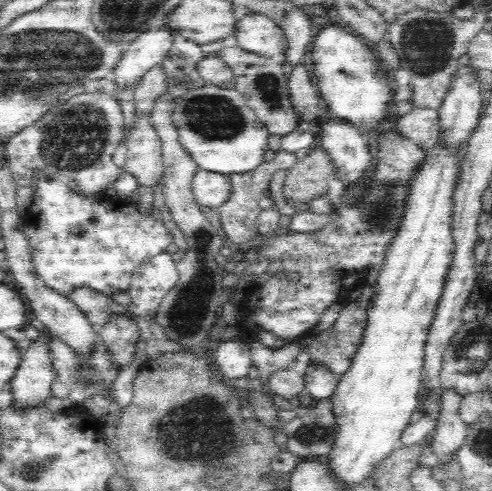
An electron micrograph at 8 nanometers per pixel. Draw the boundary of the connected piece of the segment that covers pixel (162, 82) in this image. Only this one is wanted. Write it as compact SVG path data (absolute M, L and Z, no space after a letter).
M161 64L152 66L144 76L142 76L137 89L133 94L134 115L136 117L150 118L154 111L156 98L164 94L167 90L166 75Z

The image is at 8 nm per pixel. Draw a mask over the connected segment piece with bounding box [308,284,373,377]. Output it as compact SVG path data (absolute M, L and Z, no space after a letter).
M364 284L362 290L363 294L356 300L344 300L342 311L332 329L320 334L312 347L308 348L310 364L322 366L338 377L344 375L350 369L352 358L360 347L363 332L368 323L368 308L371 304L373 287Z

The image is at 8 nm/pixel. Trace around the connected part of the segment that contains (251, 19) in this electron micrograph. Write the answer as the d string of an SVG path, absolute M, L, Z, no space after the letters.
M248 13L235 24L237 47L258 56L282 55L285 49L283 32L270 16Z

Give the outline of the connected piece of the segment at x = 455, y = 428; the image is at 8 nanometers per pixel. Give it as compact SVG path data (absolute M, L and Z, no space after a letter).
M442 390L441 410L431 444L438 460L446 462L465 444L467 426L459 415L461 398L455 390Z

